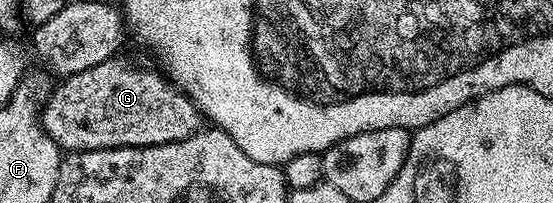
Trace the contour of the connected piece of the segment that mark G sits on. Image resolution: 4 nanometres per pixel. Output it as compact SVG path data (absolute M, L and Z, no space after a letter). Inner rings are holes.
M115 55L88 71L61 78L42 108L43 131L62 151L71 153L163 145L188 139L203 128L204 118L193 99L181 92L169 76L159 73Z

